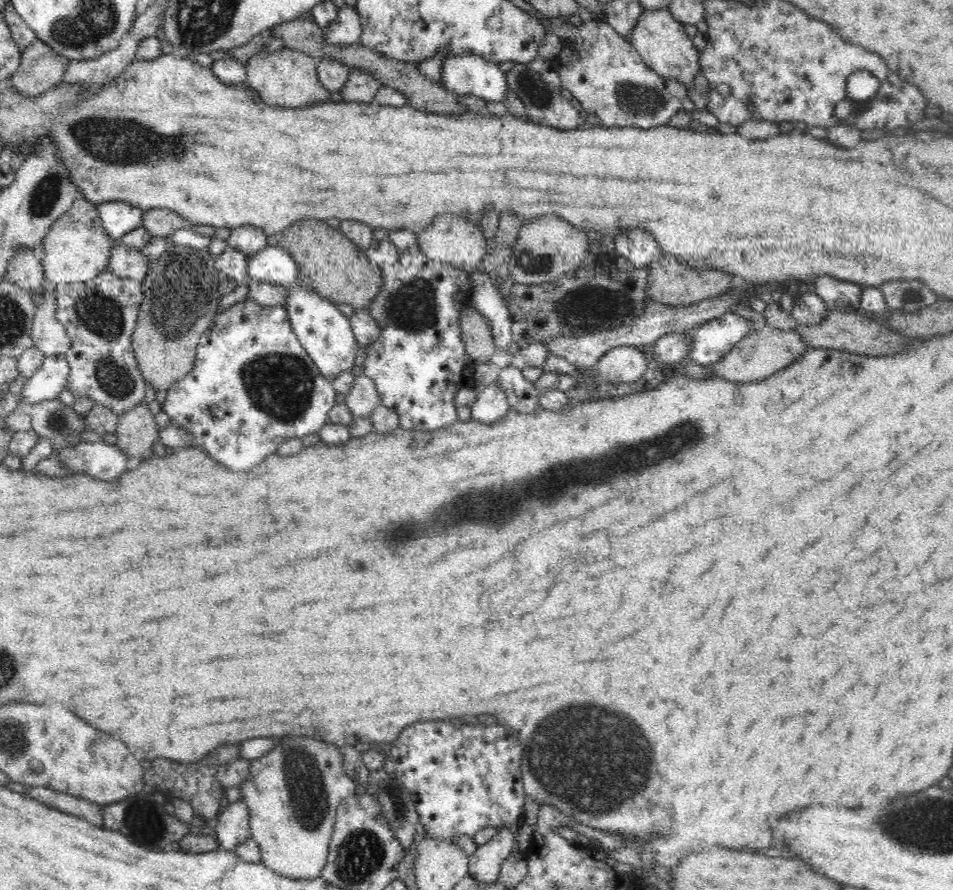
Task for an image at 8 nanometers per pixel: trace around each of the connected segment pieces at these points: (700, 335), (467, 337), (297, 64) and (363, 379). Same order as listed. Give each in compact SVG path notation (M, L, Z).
M733 312L722 314L720 318L712 318L686 334L686 337L690 337L690 354L687 360L694 360L702 366L714 364L713 362L722 360L752 330L754 330L752 321Z
M469 307L461 310L461 333L470 362L488 363L495 349L495 340L486 317Z
M283 47L274 52L258 52L247 62L246 85L252 88L268 106L302 109L331 100L317 73L317 60L308 54Z
M363 373L356 376L354 386L346 394L344 403L353 418L369 417L372 410L381 404L374 381Z

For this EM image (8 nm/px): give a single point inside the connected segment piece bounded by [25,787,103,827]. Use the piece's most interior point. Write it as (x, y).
(90, 811)

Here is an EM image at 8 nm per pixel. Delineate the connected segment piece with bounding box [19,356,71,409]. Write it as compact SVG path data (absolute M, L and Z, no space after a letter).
M45 357L40 369L26 380L21 390L20 406L28 409L33 404L58 398L68 382L70 372L66 357Z

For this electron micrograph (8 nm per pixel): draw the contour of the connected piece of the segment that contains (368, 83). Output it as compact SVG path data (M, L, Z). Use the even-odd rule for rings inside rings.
M352 67L344 89L340 92L345 102L373 103L375 95L382 87L374 75Z

